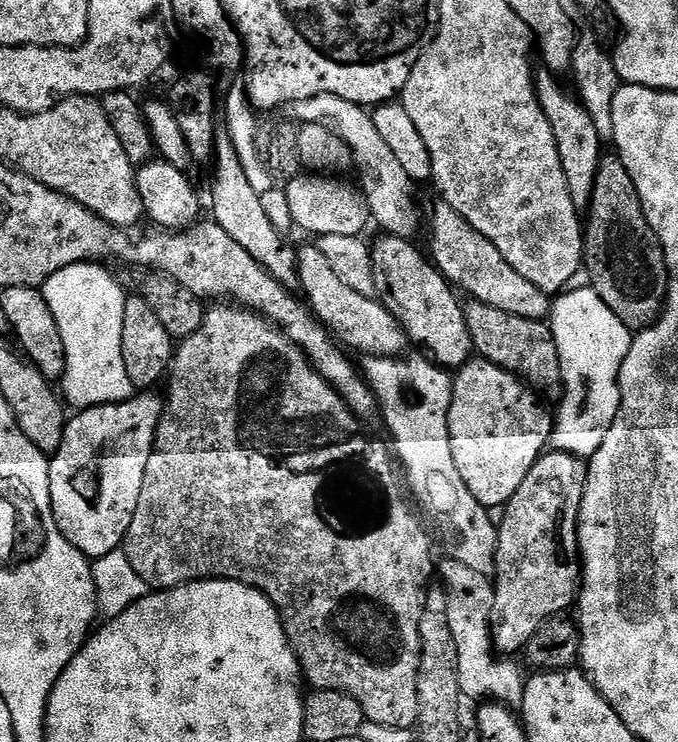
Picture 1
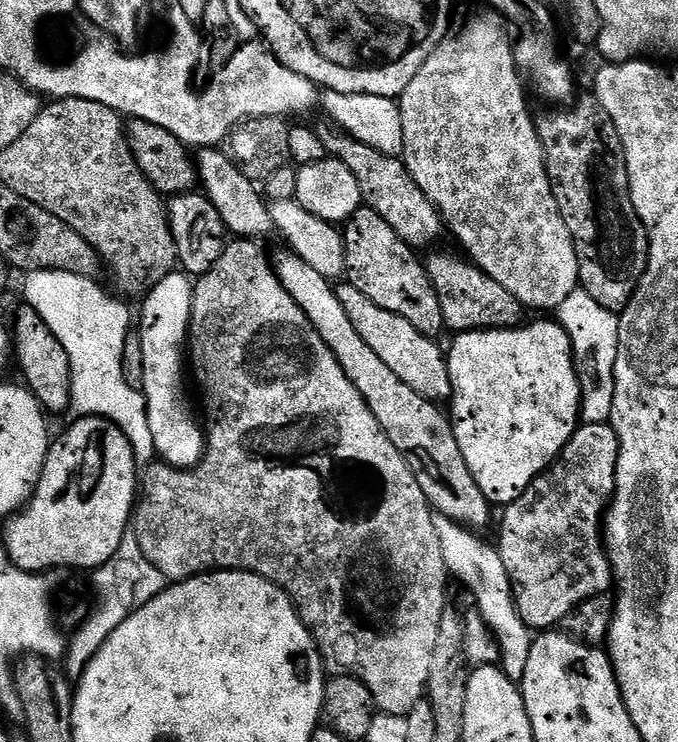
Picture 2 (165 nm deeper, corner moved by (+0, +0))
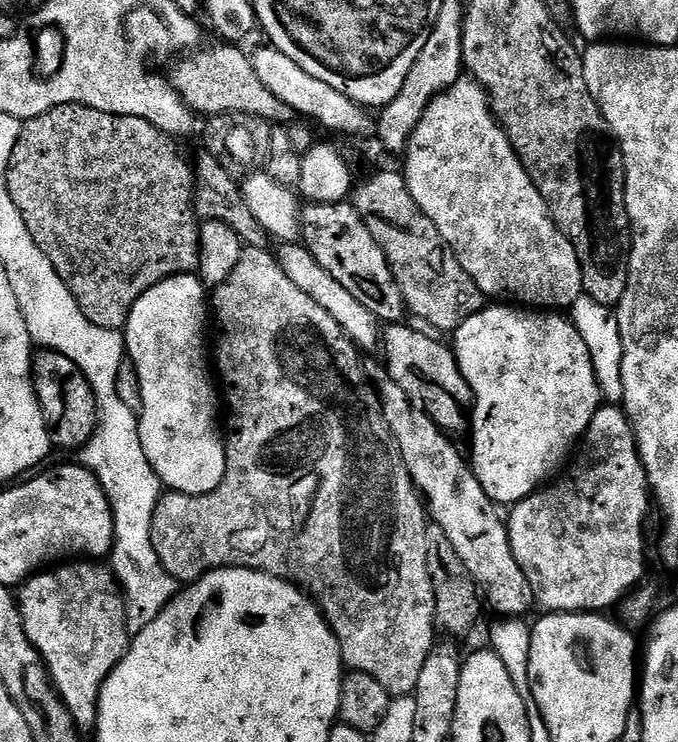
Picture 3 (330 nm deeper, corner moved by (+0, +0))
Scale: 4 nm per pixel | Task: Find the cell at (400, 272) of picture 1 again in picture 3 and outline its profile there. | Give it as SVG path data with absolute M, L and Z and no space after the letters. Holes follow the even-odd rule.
M305 203L300 214L300 227L304 247L318 258L318 263L332 277L338 278L338 282L350 290L350 294L354 294L354 298L358 298L358 302L362 302L362 306L366 306L366 310L372 312L377 321L400 322L405 319L406 305L390 270L390 262L352 203Z

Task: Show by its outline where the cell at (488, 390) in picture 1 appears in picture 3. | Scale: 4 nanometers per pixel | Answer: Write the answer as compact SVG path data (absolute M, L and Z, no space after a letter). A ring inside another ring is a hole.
M504 307L508 308L481 308L466 318L466 322L462 322L462 326L454 333L456 361L473 398L470 409L472 473L478 478L482 490L486 490L492 503L497 506L516 504L531 492L547 485L557 475L555 472L567 458L568 451L572 447L575 449L587 432L590 418L594 418L596 411L602 407L590 350L586 350L586 342L582 342L582 334L578 334L571 319L548 310Z

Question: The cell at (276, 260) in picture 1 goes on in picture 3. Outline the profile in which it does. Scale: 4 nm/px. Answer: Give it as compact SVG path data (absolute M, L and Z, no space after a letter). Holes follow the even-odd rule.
M383 363L371 364L366 368L368 379L372 381L375 389L380 394L382 404L382 414L386 418L386 426L390 426L390 434L395 438L398 450L402 454L402 462L406 462L406 470L414 482L416 491L423 497L424 506L431 523L442 526L446 530L446 538L454 545L454 550L458 550L458 555L462 562L466 562L466 570L474 578L476 587L482 593L482 600L497 613L500 618L524 618L528 611L533 611L534 601L532 591L526 582L526 574L522 574L522 566L514 558L514 550L510 546L508 537L508 526L503 515L499 516L497 505L492 503L492 499L482 490L478 478L472 473L471 463L452 445L453 437L443 431L431 420L426 413L413 402L388 376L388 369Z

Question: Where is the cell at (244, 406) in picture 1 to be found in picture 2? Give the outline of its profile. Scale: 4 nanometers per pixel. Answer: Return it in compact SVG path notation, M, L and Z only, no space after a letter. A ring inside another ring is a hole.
M236 238L231 242L225 243L222 258L218 258L218 262L214 262L214 266L205 276L199 277L195 281L192 290L190 372L191 375L192 372L196 375L196 380L200 383L201 390L204 391L204 412L208 415L204 457L200 459L199 464L194 468L172 468L163 462L152 462L145 467L149 467L145 472L143 469L142 487L138 492L140 501L134 508L134 533L138 545L142 548L142 554L149 563L154 565L162 573L165 581L179 582L189 580L191 576L202 576L217 570L231 570L234 572L252 572L255 576L266 578L271 584L276 584L279 588L283 588L285 594L296 605L301 618L304 619L305 626L308 627L309 632L316 639L316 648L320 652L320 659L324 661L325 669L329 673L337 676L353 676L354 678L358 678L364 683L366 690L370 690L370 694L374 698L374 702L379 711L385 712L386 714L394 714L395 716L407 716L410 710L414 710L416 703L425 699L428 691L430 654L434 654L434 641L438 638L438 622L442 620L444 609L449 603L448 580L450 581L450 573L446 566L446 558L442 558L442 546L438 542L438 530L434 530L436 516L429 505L422 486L418 486L418 478L414 478L412 468L406 462L406 458L402 458L402 454L396 449L394 442L390 442L390 438L386 438L382 426L378 426L378 418L374 418L374 414L370 414L370 406L362 398L362 394L358 394L358 390L354 390L354 382L350 382L350 378L346 378L346 370L342 370L342 366L338 366L338 358L334 358L330 346L326 346L326 342L322 342L322 338L318 338L318 330L314 330L314 326L310 326L310 318L306 318L306 314L302 314L298 302L294 302L294 298L290 298L290 294L286 294L282 282L276 277L276 270L270 256L267 256L256 244L259 243L252 238Z

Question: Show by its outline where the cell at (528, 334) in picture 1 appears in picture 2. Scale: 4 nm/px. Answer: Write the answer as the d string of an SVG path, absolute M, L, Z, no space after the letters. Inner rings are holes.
M433 251L431 253L433 256L426 260L426 267L430 282L438 294L438 302L442 306L445 329L449 333L482 332L485 328L521 327L526 309L518 302L518 298L514 298L514 294L510 294L510 290L498 286L494 278L481 272L463 255L460 257L451 256L448 252L435 252Z

